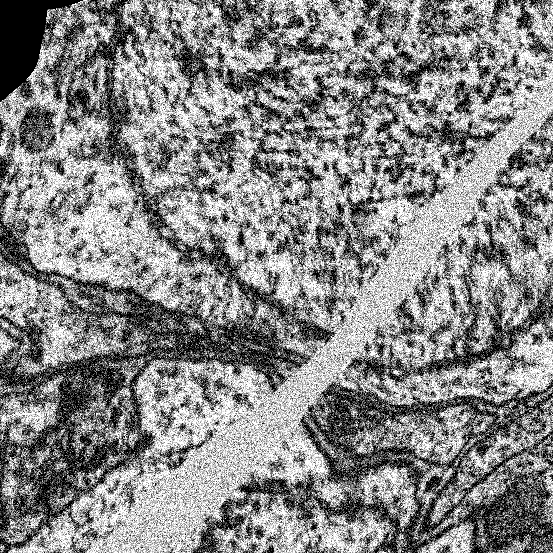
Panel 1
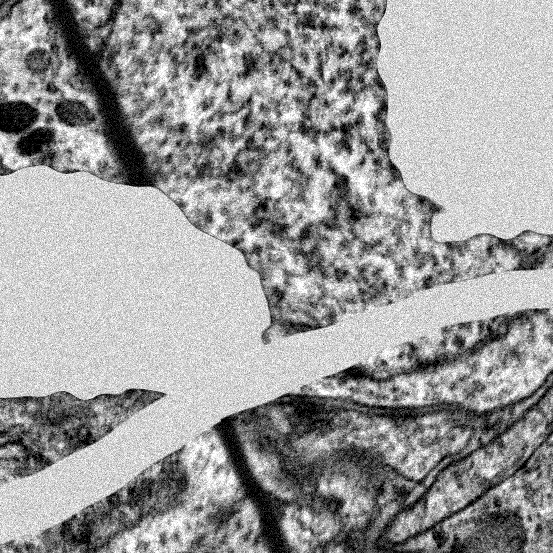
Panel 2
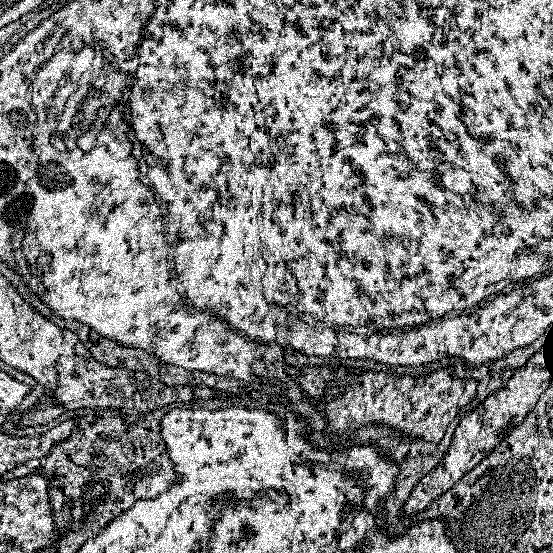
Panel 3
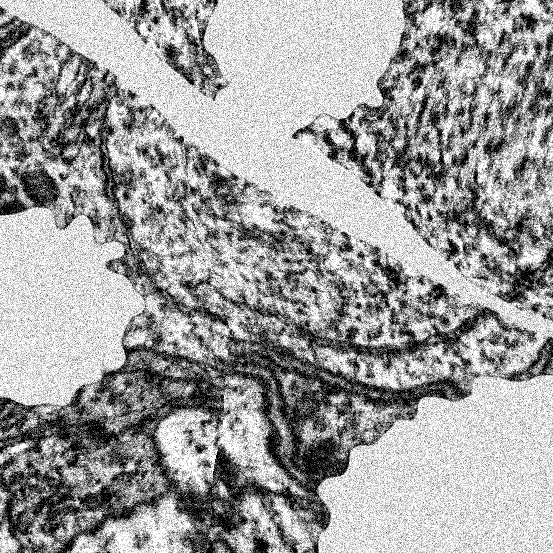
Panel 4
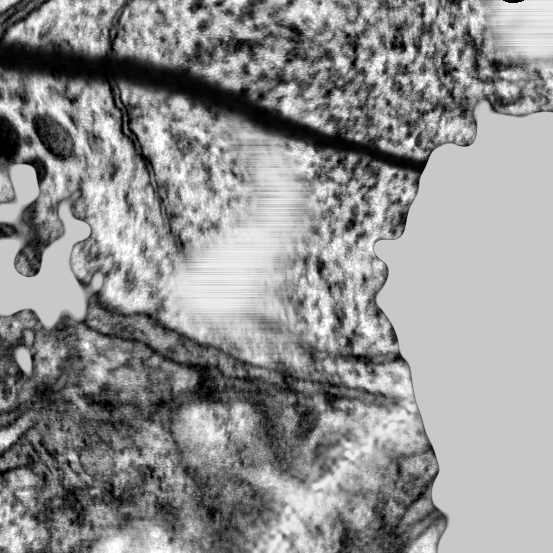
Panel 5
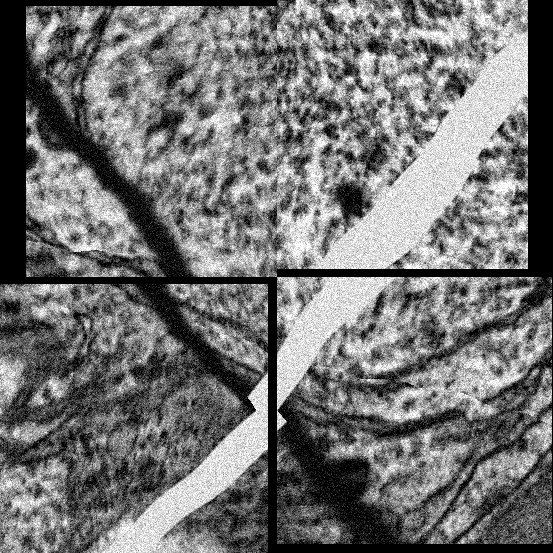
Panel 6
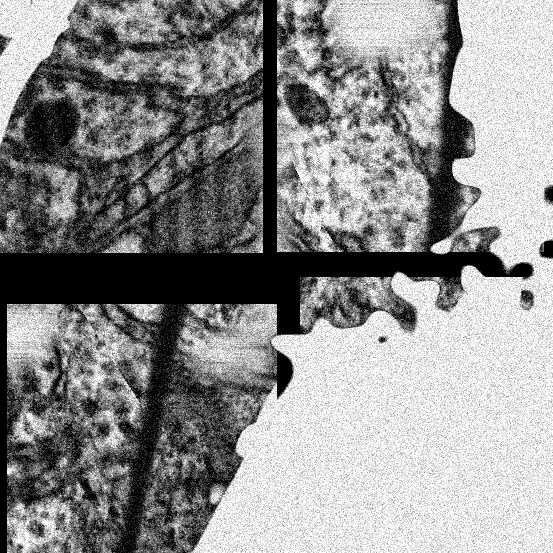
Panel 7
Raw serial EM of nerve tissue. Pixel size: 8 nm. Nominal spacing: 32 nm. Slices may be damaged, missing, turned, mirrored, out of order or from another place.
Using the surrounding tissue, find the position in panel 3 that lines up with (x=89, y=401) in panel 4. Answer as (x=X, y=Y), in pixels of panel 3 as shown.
(x=103, y=392)

